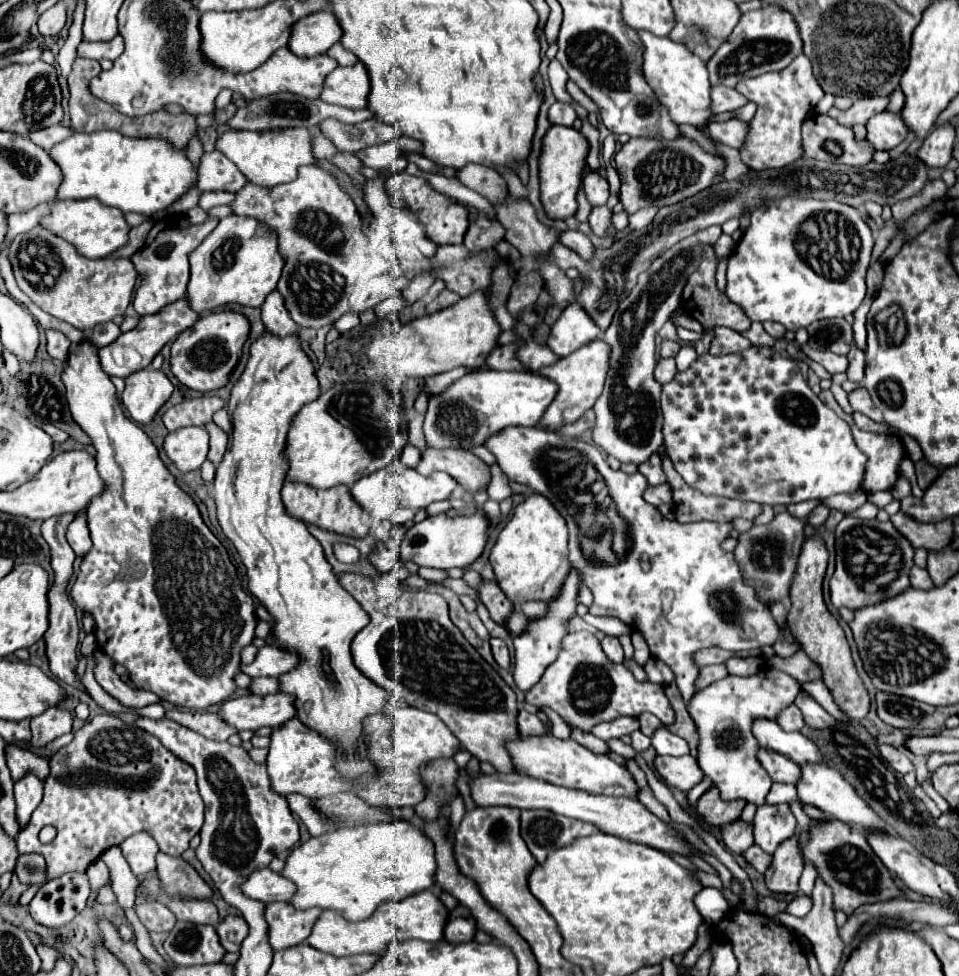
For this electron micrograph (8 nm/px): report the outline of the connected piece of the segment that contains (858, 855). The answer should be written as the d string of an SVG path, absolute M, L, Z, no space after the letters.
M830 819L828 823L816 825L812 829L810 841L802 845L802 855L816 865L818 875L832 887L834 909L842 909L846 915L850 915L856 907L864 903L886 901L902 895L902 891L894 885L890 871L884 867L884 863L874 855L872 847L868 845L866 833L848 827L842 821Z

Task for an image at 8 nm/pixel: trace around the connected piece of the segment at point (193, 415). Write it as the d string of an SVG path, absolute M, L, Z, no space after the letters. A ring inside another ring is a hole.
M202 395L202 397L188 399L188 401L182 401L174 407L170 407L164 413L162 421L168 431L174 431L174 429L180 429L186 425L204 425L206 421L212 421L212 413L224 405L226 403L220 397Z

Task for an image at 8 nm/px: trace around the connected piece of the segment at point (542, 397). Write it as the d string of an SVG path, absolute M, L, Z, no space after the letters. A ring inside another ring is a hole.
M476 371L428 401L424 439L430 449L472 449L506 427L534 427L556 395L556 385L530 371Z

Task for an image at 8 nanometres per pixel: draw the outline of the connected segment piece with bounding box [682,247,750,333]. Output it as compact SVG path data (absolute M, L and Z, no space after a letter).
M706 247L698 271L692 273L692 277L688 277L688 283L686 283L686 287L684 287L682 311L684 311L686 315L694 317L696 321L700 321L704 329L712 329L714 325L724 325L724 327L734 329L734 331L738 331L738 333L746 331L746 329L750 327L748 317L746 317L746 315L740 311L740 307L738 307L736 303L732 303L726 295L720 295L720 291L716 289L714 273L716 273L716 257L714 257L712 247Z

